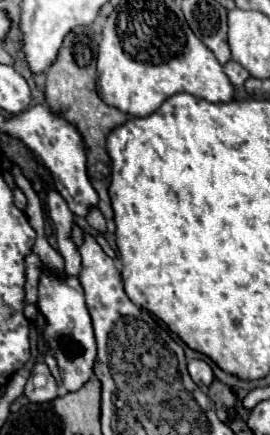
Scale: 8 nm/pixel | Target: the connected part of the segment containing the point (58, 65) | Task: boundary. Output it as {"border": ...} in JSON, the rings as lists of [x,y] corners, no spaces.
{"border":[[[79,26],[71,30],[63,40],[63,46],[59,50],[55,64],[47,70],[45,102],[53,114],[61,114],[67,122],[71,122],[79,130],[85,142],[85,148],[89,150],[89,154],[93,154],[93,158],[87,158],[89,180],[99,194],[99,210],[103,212],[107,220],[113,220],[113,210],[111,210],[111,202],[107,194],[109,180],[111,180],[111,160],[105,150],[105,138],[113,128],[121,126],[127,120],[127,116],[121,110],[101,102],[95,90],[95,84],[93,84],[95,82],[93,80],[93,54],[97,56],[97,38],[91,32],[91,28]]]}

